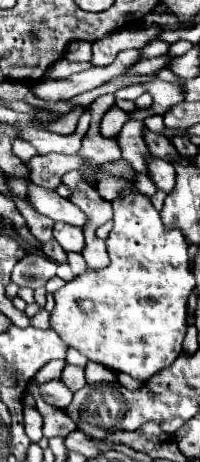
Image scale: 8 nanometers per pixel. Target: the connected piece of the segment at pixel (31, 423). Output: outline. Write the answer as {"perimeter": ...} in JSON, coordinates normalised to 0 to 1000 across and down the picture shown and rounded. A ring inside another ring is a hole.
{"perimeter":[[[115,879],[115,900],[125,900],[125,939],[185,957],[215,948],[215,935],[205,935],[205,922],[215,922],[215,905],[205,896],[175,887],[175,879]]]}

